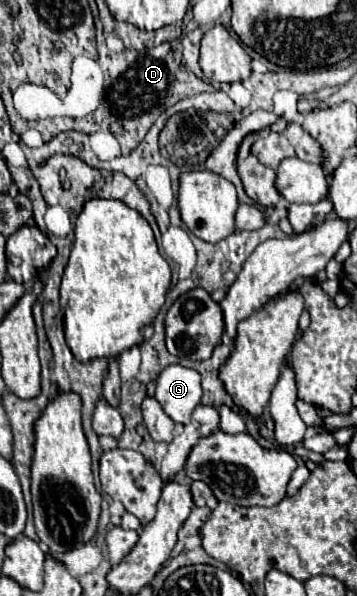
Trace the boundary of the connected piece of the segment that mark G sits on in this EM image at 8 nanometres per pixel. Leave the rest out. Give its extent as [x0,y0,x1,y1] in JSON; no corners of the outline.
[154,365,202,425]

